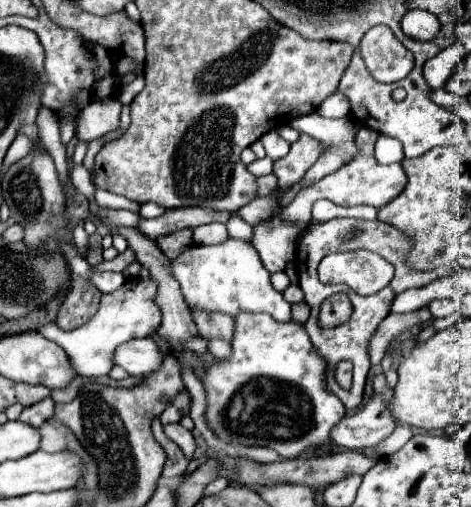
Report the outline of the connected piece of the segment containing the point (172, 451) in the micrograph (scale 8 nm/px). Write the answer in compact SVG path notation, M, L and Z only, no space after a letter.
M159 417L153 419L151 429L153 429L155 439L159 441L159 445L161 445L161 447L165 449L165 453L167 453L167 461L165 461L165 467L163 467L163 477L179 477L179 475L183 475L189 459L181 453L181 449L179 449L169 437L165 437L163 425L161 425Z

